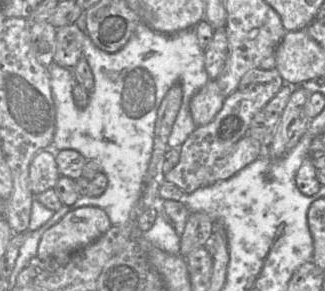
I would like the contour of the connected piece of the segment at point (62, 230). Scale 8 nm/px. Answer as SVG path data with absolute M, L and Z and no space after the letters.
M97 206L76 208L43 233L37 257L69 259L74 252L102 236L110 226L109 217L102 208Z

